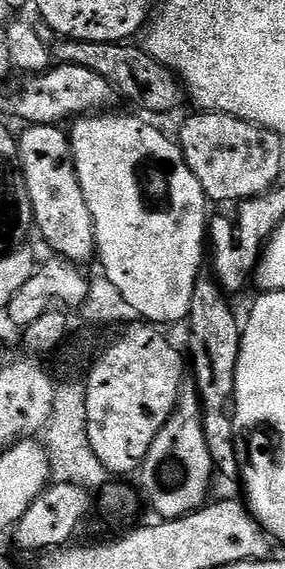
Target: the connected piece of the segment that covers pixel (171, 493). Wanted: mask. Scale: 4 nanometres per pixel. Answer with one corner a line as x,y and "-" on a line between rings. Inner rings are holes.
182,390
177,398
177,410
155,437
145,460
141,462
139,476
145,499
162,520
182,519
190,511
199,511
210,498
209,486
215,480
207,437
203,433
201,400
196,390
-
206,498
206,499
205,499

